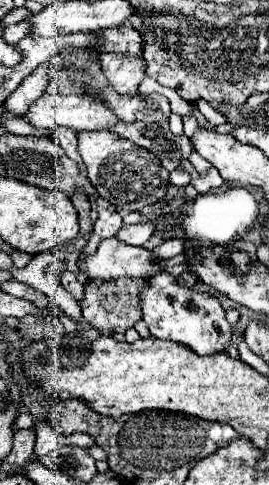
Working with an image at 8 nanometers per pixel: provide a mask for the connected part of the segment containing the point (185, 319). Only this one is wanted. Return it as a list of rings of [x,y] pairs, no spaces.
[[[157,273],[149,281],[149,287],[141,291],[141,309],[143,309],[143,321],[147,323],[153,337],[167,339],[181,343],[195,351],[197,355],[215,355],[215,353],[227,353],[231,345],[233,327],[225,319],[225,309],[219,303],[219,297],[211,291],[205,291],[203,287],[191,289],[185,285],[179,285],[175,275]]]

